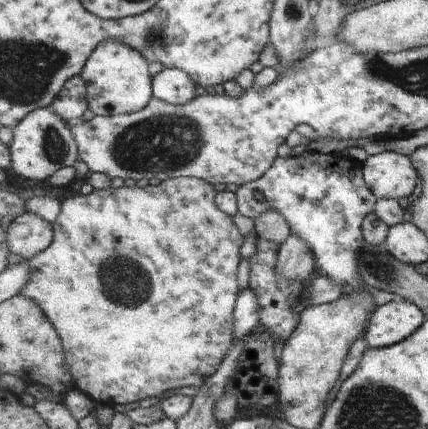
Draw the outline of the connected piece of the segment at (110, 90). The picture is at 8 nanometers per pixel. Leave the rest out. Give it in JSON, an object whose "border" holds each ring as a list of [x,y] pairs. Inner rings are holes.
{"border":[[[105,39],[87,59],[80,77],[85,80],[87,105],[96,116],[131,115],[144,111],[152,102],[149,61],[137,49],[117,39]]]}

